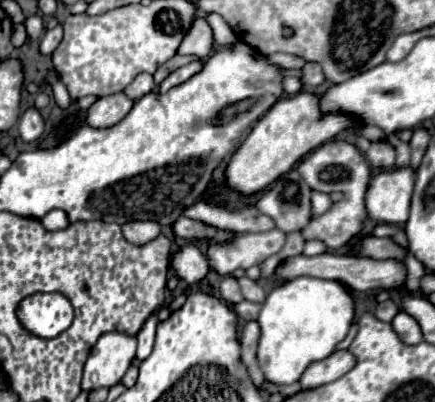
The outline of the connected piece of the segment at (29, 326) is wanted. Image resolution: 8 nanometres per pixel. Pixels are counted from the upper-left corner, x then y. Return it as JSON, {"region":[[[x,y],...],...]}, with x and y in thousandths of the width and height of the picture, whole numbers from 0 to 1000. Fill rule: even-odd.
{"region":[[[133,726],[74,731],[41,756],[41,801],[87,841],[129,841],[170,796],[166,756]]]}

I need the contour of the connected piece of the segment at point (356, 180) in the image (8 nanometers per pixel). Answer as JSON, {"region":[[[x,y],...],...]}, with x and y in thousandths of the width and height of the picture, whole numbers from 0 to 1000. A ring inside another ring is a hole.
{"region":[[[763,348],[749,353],[740,363],[731,363],[726,373],[717,373],[690,408],[685,408],[685,433],[694,433],[694,448],[717,468],[717,473],[736,473],[736,478],[786,478],[786,498],[763,507],[763,517],[731,537],[726,547],[717,547],[699,572],[694,587],[699,597],[740,597],[754,617],[777,622],[786,617],[805,592],[814,592],[818,582],[828,582],[837,547],[841,547],[841,517],[837,517],[837,483],[846,468],[846,448],[851,448],[851,413],[841,403],[841,393],[832,388],[832,378],[791,348]]]}

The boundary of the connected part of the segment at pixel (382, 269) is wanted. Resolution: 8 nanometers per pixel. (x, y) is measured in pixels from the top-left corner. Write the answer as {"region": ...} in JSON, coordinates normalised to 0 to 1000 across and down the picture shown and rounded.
{"region":[[[731,632],[731,637],[671,637],[657,642],[653,652],[644,652],[634,662],[630,677],[634,697],[676,697],[685,687],[726,687],[726,692],[754,692],[754,697],[777,697],[795,711],[805,711],[809,721],[823,726],[841,726],[841,721],[860,721],[860,716],[883,716],[883,721],[910,721],[924,716],[933,706],[938,677],[933,662],[910,647],[910,642],[892,642],[892,647],[860,647],[860,642],[828,642],[828,637],[772,637],[772,632]]]}

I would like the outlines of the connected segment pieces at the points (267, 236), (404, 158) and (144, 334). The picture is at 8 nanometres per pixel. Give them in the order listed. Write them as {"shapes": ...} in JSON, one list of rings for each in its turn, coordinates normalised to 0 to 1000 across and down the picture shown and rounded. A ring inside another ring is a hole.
{"shapes":[[[[639,567],[602,582],[547,582],[547,592],[515,612],[515,622],[478,617],[478,642],[515,642],[515,652],[543,652],[543,667],[575,667],[602,657],[616,637],[634,632],[657,602],[657,582]]],[[[897,333],[887,348],[892,348],[892,353],[906,363],[906,373],[910,373],[910,413],[915,413],[915,418],[938,413],[938,403],[943,403],[943,363],[938,363],[938,353],[924,353],[910,333]]],[[[345,786],[345,791],[331,801],[326,821],[317,826],[317,876],[313,876],[313,891],[317,891],[322,900],[336,896],[336,891],[345,886],[345,876],[349,876],[354,831],[359,831],[359,806],[363,806],[359,786]]]]}

